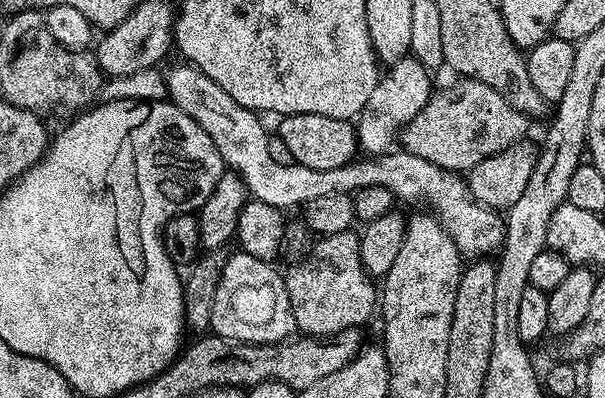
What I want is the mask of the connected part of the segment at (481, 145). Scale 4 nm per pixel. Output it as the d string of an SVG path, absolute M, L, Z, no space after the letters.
M456 79L453 85L438 89L431 94L422 109L399 130L398 141L400 139L404 144L404 153L413 153L436 164L438 168L470 171L478 163L482 163L482 159L488 157L490 147L505 140L503 137L508 133L508 125L496 110L501 108L502 102L495 92L481 81Z

